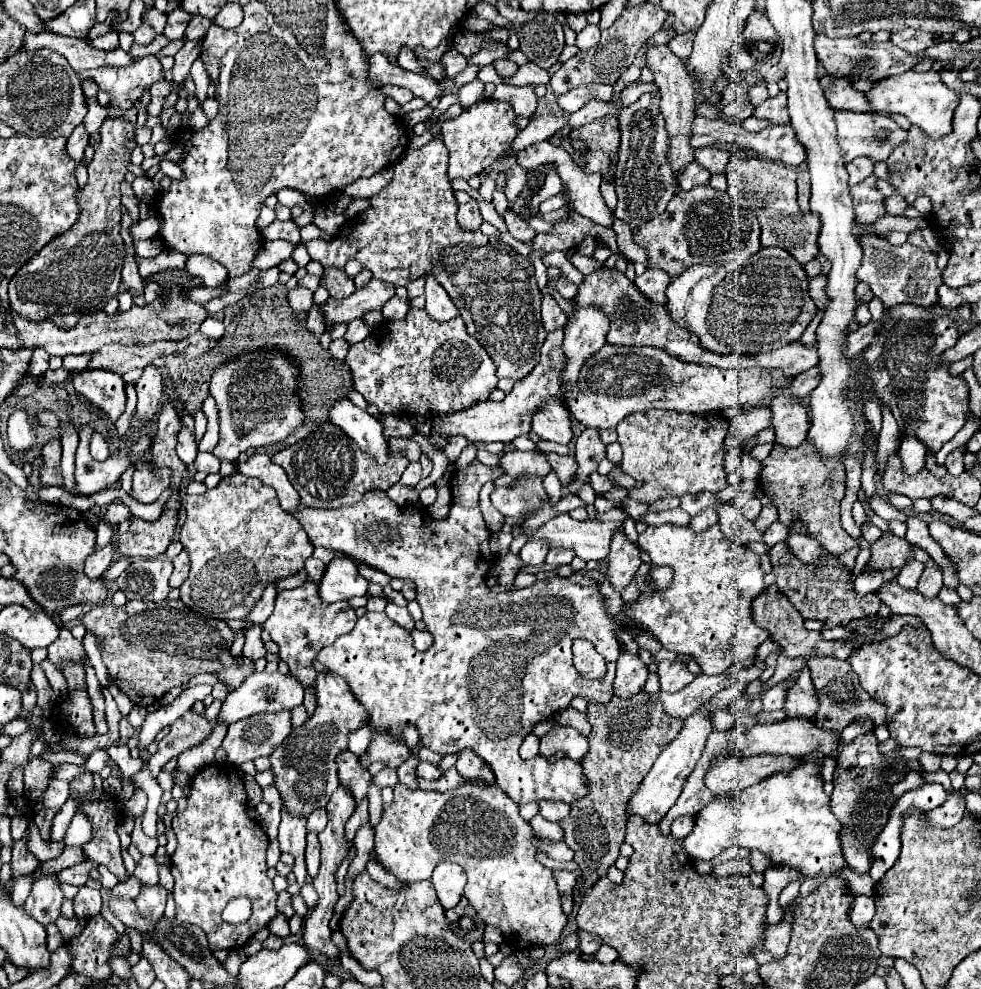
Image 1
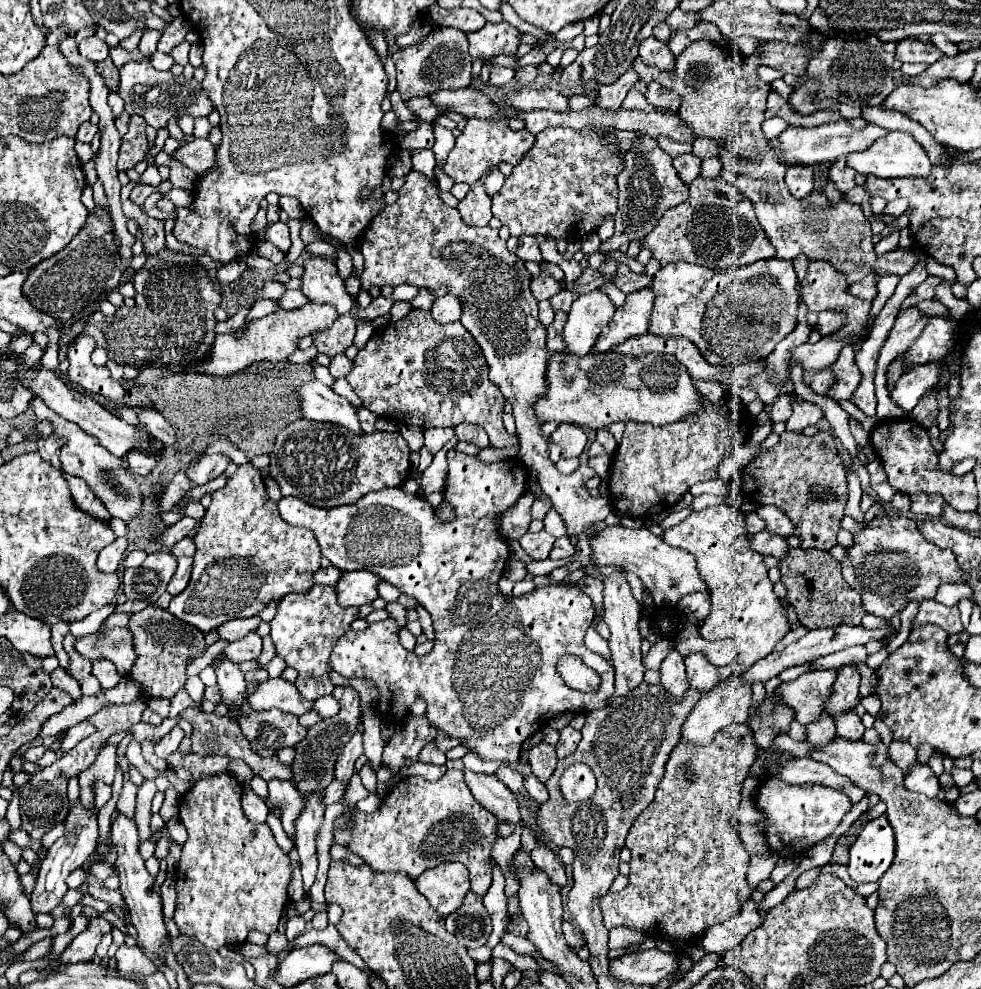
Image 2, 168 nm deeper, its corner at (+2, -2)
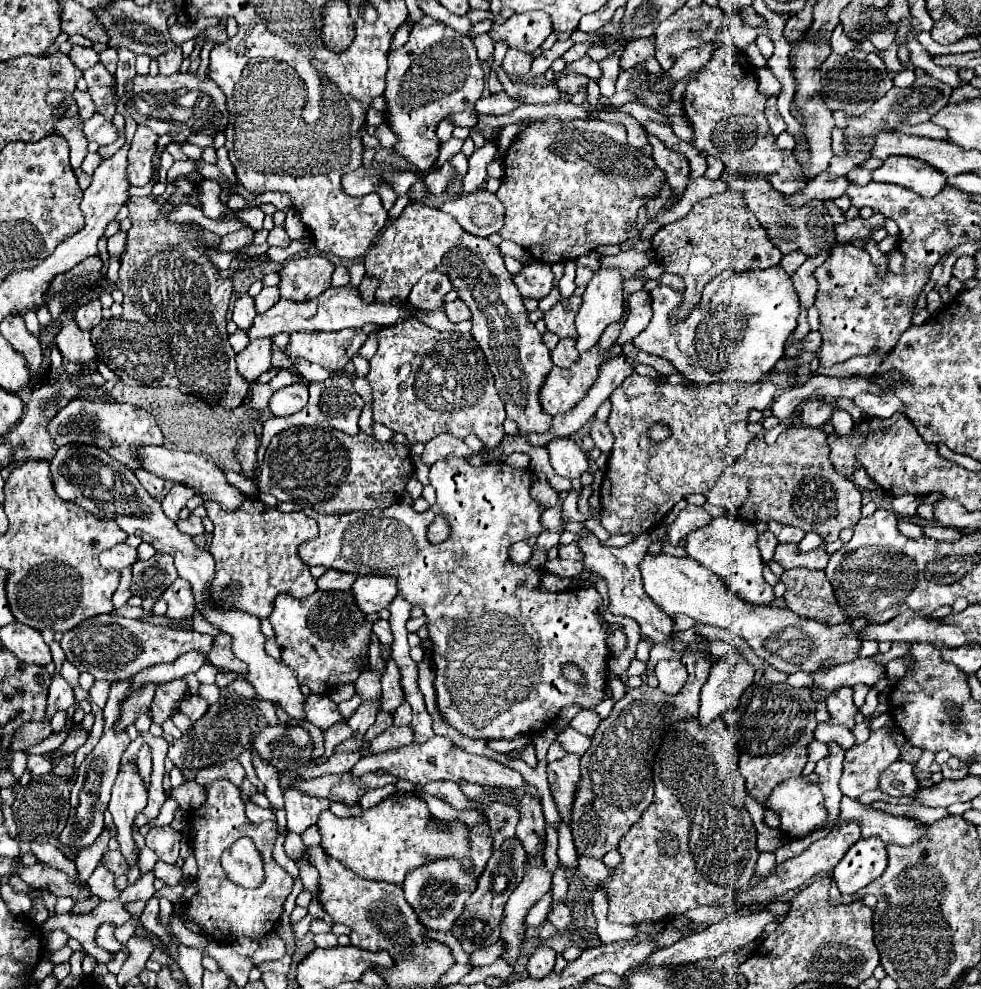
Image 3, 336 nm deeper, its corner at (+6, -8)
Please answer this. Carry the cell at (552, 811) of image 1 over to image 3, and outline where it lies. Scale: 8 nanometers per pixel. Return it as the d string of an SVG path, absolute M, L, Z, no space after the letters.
M433 737L429 741L425 741L425 745L405 745L399 749L391 749L385 753L377 753L377 755L369 755L369 757L361 757L359 763L349 771L351 777L363 777L365 773L373 773L373 771L385 771L391 773L395 777L407 779L411 783L417 785L425 785L429 781L457 781L457 779L465 779L469 783L475 785L491 785L491 787L509 787L515 791L523 791L527 789L527 781L513 769L509 769L507 765L501 765L489 757L481 757L481 755L471 755L461 751L459 747L453 747L453 743L447 737Z

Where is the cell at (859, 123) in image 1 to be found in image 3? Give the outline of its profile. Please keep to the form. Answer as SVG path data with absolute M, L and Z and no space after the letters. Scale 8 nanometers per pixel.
M889 155L883 165L873 171L873 181L897 183L923 197L937 195L945 185L945 177L937 169L925 165L925 161L901 155Z

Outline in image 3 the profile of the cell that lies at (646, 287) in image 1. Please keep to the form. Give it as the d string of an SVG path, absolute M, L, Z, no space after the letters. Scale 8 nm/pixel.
M613 343L609 349L601 349L599 345L593 345L589 351L581 353L579 361L573 363L569 369L553 367L549 377L545 379L545 385L541 387L541 405L547 413L559 415L573 405L589 391L589 387L595 383L599 375L599 365L615 355L621 355L623 345Z

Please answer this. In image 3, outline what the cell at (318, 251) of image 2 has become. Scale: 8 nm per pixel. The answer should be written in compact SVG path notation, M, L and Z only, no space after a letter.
M342 265L337 266L331 278L331 286L345 286L349 283L349 279L350 278L346 267Z

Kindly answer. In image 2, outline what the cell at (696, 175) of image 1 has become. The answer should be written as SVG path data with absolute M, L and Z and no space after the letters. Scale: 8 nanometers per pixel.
M693 153L677 155L677 157L673 157L673 167L675 167L677 175L683 179L683 183L689 185L701 171L701 159L695 157Z

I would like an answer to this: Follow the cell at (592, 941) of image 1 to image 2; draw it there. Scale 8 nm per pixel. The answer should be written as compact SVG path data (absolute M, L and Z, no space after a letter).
M563 919L561 925L563 925L563 935L565 935L567 943L569 943L571 947L579 947L579 945L583 943L583 937L581 937L579 929L577 929L571 921L567 921L567 919Z

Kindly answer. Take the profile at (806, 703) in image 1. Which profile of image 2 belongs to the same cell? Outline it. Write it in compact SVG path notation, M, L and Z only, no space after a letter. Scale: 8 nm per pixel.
M823 713L819 721L807 725L807 741L813 743L815 747L825 747L833 739L837 739L837 731L833 719L827 713Z

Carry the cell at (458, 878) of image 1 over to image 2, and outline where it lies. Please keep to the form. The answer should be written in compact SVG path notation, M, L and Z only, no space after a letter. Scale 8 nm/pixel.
M441 863L433 869L425 869L417 879L417 889L441 917L451 915L463 903L469 891L469 871L463 863Z

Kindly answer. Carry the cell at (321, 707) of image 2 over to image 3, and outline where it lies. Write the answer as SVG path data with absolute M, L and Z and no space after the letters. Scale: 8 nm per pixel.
M355 695L353 699L349 699L349 701L341 703L341 705L339 705L339 711L341 711L343 719L349 719L349 717L355 713L355 709L357 709L359 705L361 705L361 699L359 699L359 695Z

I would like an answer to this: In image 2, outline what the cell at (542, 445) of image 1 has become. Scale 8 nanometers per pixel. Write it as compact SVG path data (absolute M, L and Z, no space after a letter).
M560 458L560 460L556 464L556 467L560 473L569 475L579 467L579 460L578 458Z

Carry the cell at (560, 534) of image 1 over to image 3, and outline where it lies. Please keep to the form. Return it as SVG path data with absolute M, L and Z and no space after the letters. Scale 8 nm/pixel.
M645 553L643 561L639 563L639 571L643 577L645 593L669 615L675 617L677 613L685 613L695 621L703 621L707 625L715 625L719 629L727 629L741 639L745 639L751 649L771 663L771 667L785 671L785 673L815 673L823 669L823 661L833 659L837 663L845 663L857 657L857 649L861 643L855 637L849 637L849 623L845 625L821 625L817 621L801 619L797 613L779 607L763 607L763 605L749 605L737 597L737 593L729 593L719 577L705 569L701 563L689 557L673 557L667 553Z

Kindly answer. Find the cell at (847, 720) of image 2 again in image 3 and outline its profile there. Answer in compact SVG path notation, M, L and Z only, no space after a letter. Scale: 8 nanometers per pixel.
M841 687L837 689L837 693L831 693L827 697L827 711L829 711L829 723L833 725L843 725L847 729L853 729L855 727L855 713L857 713L857 707L851 699L853 695L853 689L851 687Z

